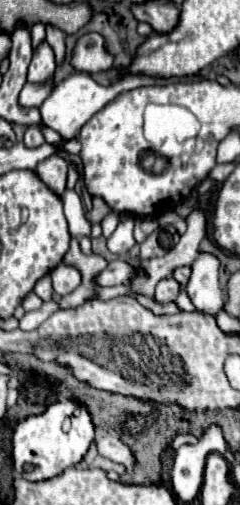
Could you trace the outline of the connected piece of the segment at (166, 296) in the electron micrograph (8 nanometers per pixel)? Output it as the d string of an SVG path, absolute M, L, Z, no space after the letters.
M165 278L157 284L157 292L155 292L155 300L161 302L161 304L167 304L167 302L175 302L177 294L179 294L181 286L177 284L177 280L173 278Z

